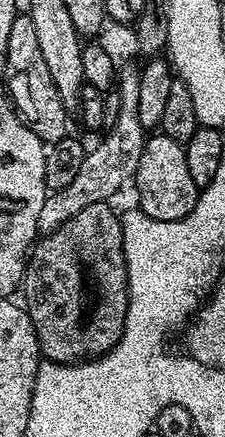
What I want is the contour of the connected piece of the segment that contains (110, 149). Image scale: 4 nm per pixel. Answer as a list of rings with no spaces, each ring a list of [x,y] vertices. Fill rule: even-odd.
[[[127,63],[120,66],[117,73],[117,90],[121,97],[121,106],[117,114],[117,120],[113,125],[106,128],[104,132],[103,141],[99,142],[97,147],[91,149],[84,157],[81,168],[72,180],[70,185],[67,185],[65,189],[59,191],[50,192],[45,203],[41,205],[40,216],[37,217],[38,229],[42,234],[50,234],[59,228],[65,221],[71,217],[75,217],[77,213],[81,213],[82,209],[86,206],[93,204],[99,204],[108,202],[113,199],[113,195],[127,182],[134,180],[134,175],[137,171],[137,167],[141,161],[141,154],[144,153],[144,145],[147,140],[147,129],[141,125],[141,121],[138,120],[138,88],[140,85],[140,66],[133,63]]]

